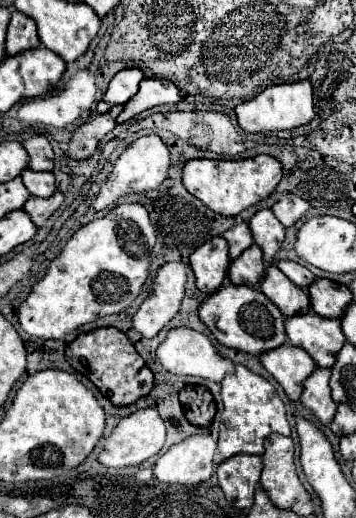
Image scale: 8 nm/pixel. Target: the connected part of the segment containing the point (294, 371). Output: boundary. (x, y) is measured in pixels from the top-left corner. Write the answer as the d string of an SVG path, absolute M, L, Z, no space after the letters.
M282 345L270 353L264 353L260 355L260 361L292 401L300 399L304 391L304 381L316 369L314 359L310 359L306 351L294 345Z

